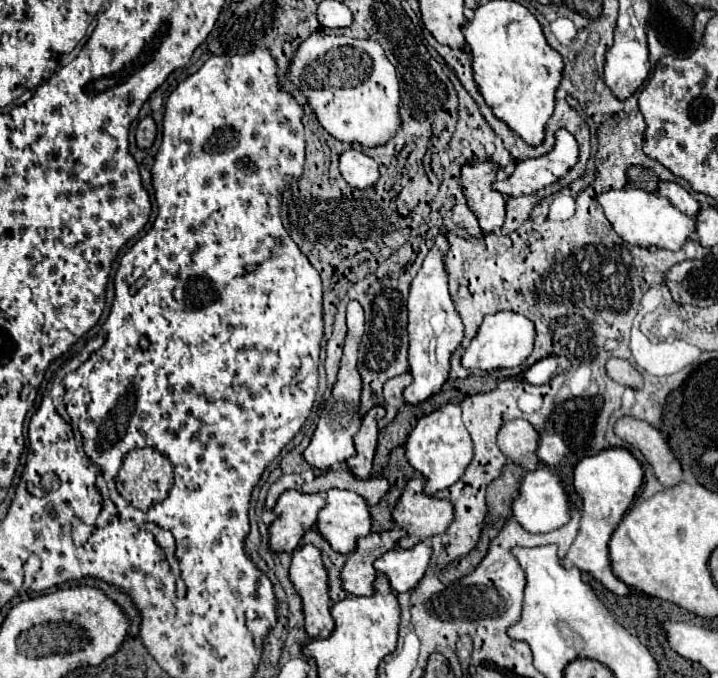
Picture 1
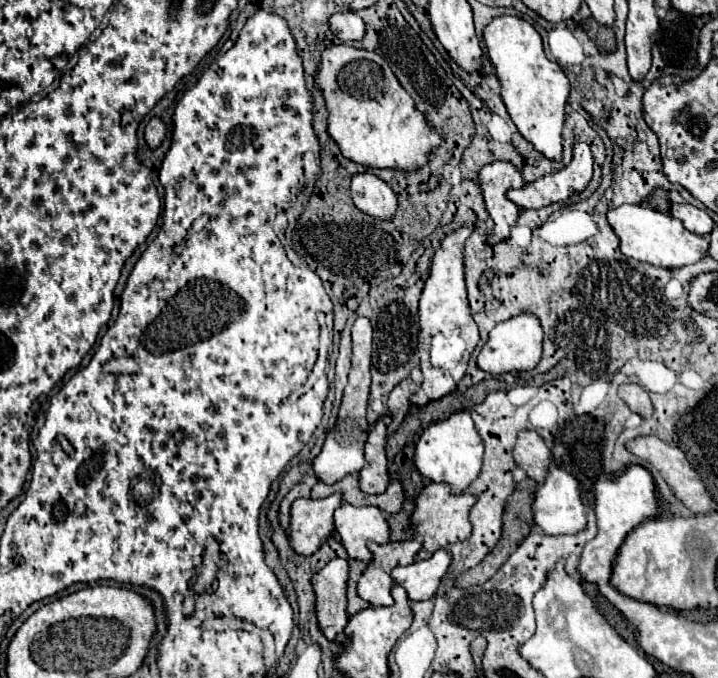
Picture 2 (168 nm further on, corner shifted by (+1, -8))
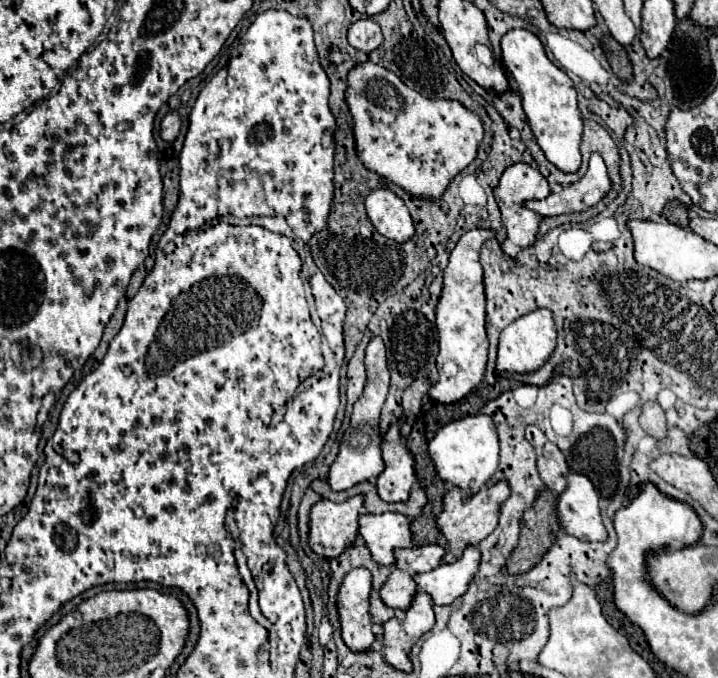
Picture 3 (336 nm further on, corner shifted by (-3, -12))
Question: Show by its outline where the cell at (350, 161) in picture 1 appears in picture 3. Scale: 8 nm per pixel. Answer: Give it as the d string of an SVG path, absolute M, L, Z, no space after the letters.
M387 188L371 190L365 198L367 216L385 238L405 242L415 234L413 220L405 202Z

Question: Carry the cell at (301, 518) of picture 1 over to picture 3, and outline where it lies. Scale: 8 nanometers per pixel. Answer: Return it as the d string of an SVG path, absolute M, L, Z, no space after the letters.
M363 496L347 498L341 504L319 500L309 510L309 546L323 558L337 558L357 538L357 518L363 510Z

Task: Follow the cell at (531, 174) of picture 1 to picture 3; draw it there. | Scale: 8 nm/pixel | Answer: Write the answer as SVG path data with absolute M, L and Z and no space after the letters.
M595 152L589 158L589 168L581 180L575 184L563 186L561 192L551 192L543 200L529 200L523 204L525 208L537 212L539 216L559 216L569 212L581 212L593 204L597 204L611 188L607 168L603 158Z

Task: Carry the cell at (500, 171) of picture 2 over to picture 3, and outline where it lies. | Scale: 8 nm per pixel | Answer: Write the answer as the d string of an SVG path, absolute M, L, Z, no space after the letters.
M513 164L511 168L507 168L499 180L499 184L495 186L495 200L497 200L497 206L501 210L501 220L507 228L507 238L505 242L501 244L501 250L505 254L509 254L511 258L517 256L517 252L529 244L535 242L535 236L537 236L537 226L539 226L539 220L541 216L527 210L523 206L525 200L539 200L539 198L545 198L549 194L549 184L547 180L541 176L539 170L533 170L529 164Z

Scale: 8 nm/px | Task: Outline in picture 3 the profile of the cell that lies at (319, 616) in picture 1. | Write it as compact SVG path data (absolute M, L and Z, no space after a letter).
M353 568L343 576L337 594L337 612L341 622L341 638L353 652L365 652L375 640L373 622L369 616L371 572Z

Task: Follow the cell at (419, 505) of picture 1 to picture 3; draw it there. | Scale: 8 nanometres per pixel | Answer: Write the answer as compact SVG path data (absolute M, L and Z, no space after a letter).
M497 482L491 488L483 488L471 498L465 500L461 488L451 488L445 498L443 498L443 510L437 516L437 528L447 540L447 554L443 556L443 562L449 564L457 560L463 552L465 546L475 546L481 540L485 540L495 528L497 528L497 516L499 516L499 504L507 500L509 496L509 486L507 482Z

